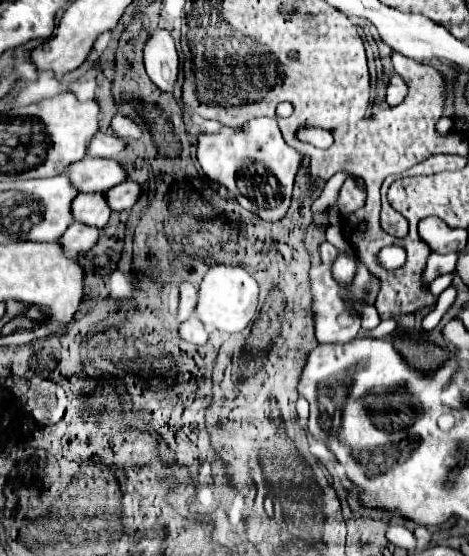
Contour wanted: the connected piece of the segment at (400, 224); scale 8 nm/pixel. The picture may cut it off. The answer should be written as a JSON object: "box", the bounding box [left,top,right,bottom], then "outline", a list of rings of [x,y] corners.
{"box":[381,174,409,238],"outline":[[[394,174],[389,175],[381,186],[381,228],[383,228],[387,234],[395,236],[395,238],[405,238],[405,236],[407,236],[407,230],[409,230],[409,224],[407,224],[407,220],[405,220],[397,210],[393,210],[393,208],[389,206],[389,202],[387,202],[388,189],[397,179],[398,176]]]}

